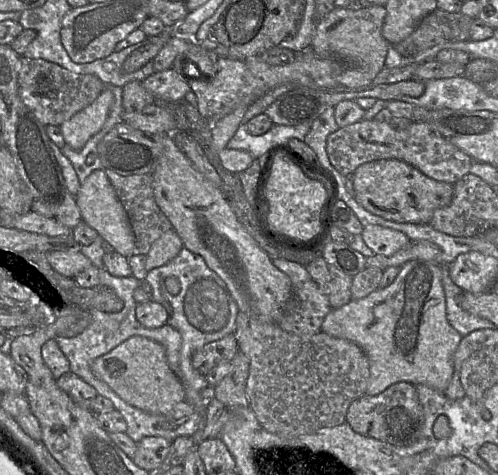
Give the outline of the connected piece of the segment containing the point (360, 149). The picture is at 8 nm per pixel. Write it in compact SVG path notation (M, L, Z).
M362 119L331 133L326 140L326 152L331 164L343 176L352 174L367 162L397 159L436 181L452 185L470 172L472 163L466 153L448 142L425 121L411 122L405 129L395 129L386 122Z

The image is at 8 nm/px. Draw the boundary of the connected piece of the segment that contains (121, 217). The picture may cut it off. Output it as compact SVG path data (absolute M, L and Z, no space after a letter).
M105 170L93 171L80 184L75 201L80 210L82 220L93 228L106 242L111 244L116 252L125 257L134 255L135 238L127 213L118 199Z

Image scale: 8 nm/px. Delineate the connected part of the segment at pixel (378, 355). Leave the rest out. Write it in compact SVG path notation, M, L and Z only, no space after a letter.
M423 259L410 260L400 267L395 280L385 288L376 289L358 300L332 309L324 318L321 330L333 337L357 344L366 354L370 377L367 395L378 395L397 382L425 384L444 392L454 373L453 356L462 336L449 324L442 285L442 265Z

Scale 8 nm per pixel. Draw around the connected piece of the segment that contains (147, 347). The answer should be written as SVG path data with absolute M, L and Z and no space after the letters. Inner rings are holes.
M133 336L91 363L94 376L105 382L126 403L151 413L166 413L185 400L185 389L169 367L165 348L142 336Z

